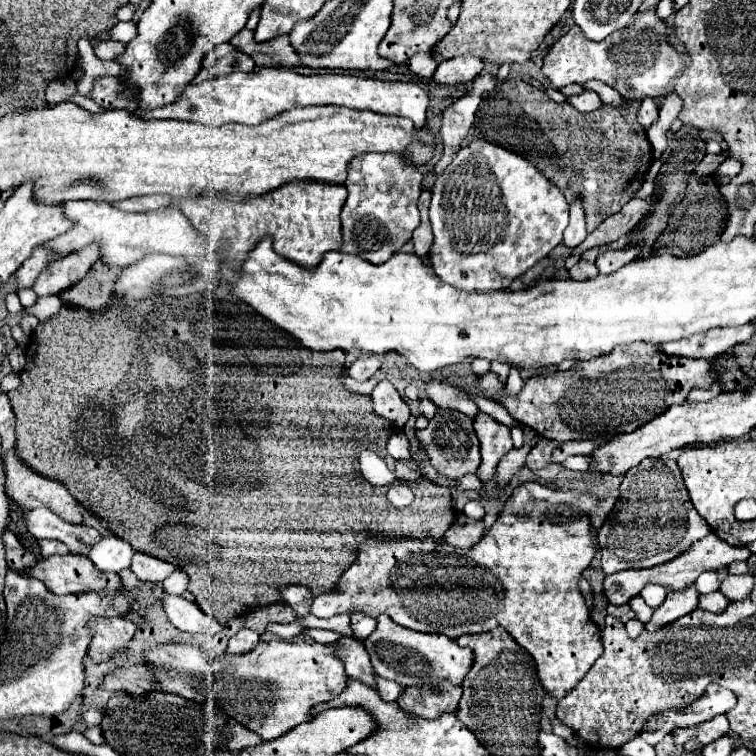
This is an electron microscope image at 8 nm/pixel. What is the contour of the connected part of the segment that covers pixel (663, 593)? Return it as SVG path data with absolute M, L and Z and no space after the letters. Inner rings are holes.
M647 585L643 591L641 591L641 597L645 599L645 603L651 607L651 609L657 609L659 605L663 605L665 597L667 597L667 589L663 589L661 585Z

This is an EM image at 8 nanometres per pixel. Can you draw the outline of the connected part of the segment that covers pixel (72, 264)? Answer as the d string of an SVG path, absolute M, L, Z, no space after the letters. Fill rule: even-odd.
M89 245L87 249L81 249L79 253L59 259L47 269L43 269L43 273L33 285L33 291L37 295L59 295L61 291L69 289L79 279L83 279L97 259L99 259L97 245Z

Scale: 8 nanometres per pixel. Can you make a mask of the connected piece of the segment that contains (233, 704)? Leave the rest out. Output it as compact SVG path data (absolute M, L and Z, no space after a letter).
M273 639L269 643L259 643L247 655L225 655L225 659L213 657L213 653L205 653L199 645L185 645L185 643L171 643L153 647L145 653L147 665L153 669L159 685L167 693L175 693L181 697L189 697L191 701L201 703L215 703L225 709L227 715L237 719L247 729L255 731L263 741L273 741L283 733L291 731L295 725L309 721L311 709L319 703L331 701L347 687L347 673L343 661L335 655L335 645L321 645L321 643L305 643L297 641L281 641Z

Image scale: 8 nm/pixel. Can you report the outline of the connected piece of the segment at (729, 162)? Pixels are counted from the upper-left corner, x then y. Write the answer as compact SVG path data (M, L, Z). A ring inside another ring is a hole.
M729 157L717 169L722 176L727 176L730 179L735 177L741 170L742 163L739 159Z

